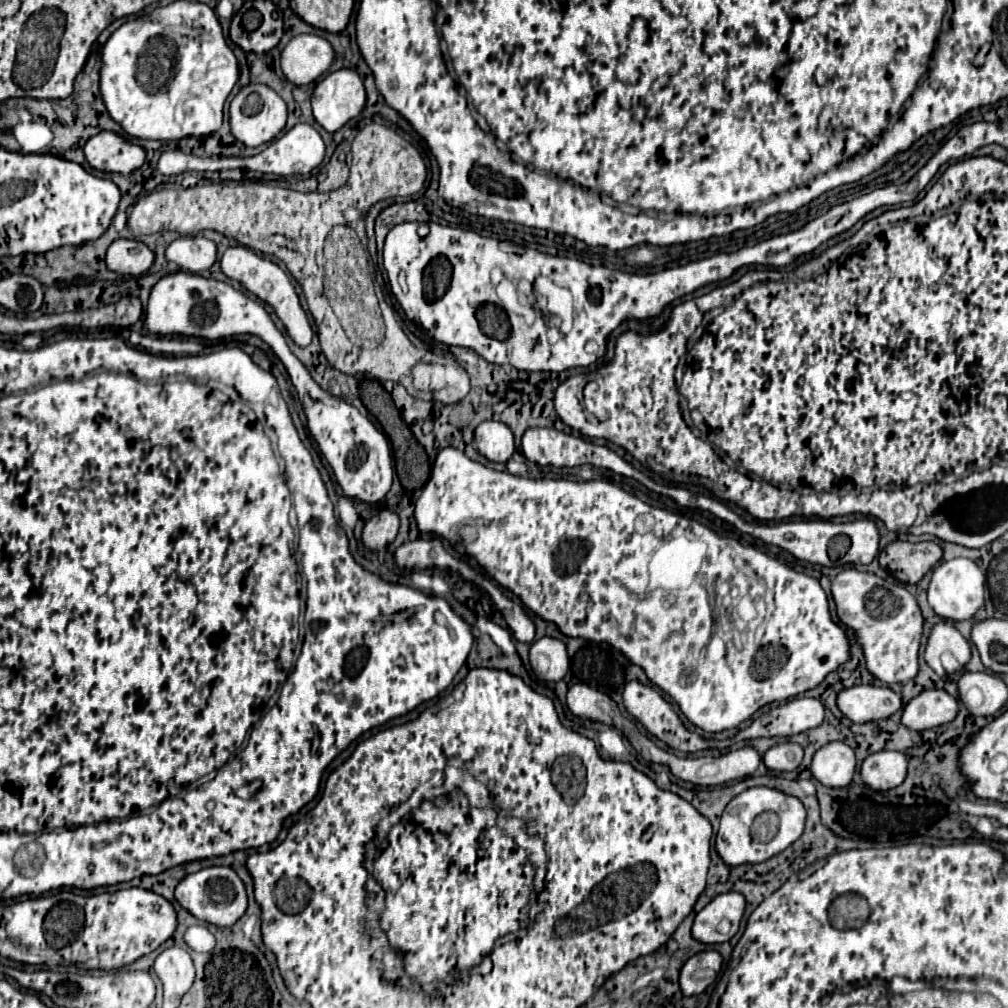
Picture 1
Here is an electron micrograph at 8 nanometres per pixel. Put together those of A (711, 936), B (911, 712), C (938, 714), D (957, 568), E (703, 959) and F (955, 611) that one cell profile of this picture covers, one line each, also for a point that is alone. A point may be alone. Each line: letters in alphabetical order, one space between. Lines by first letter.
A
B C
D F
E

